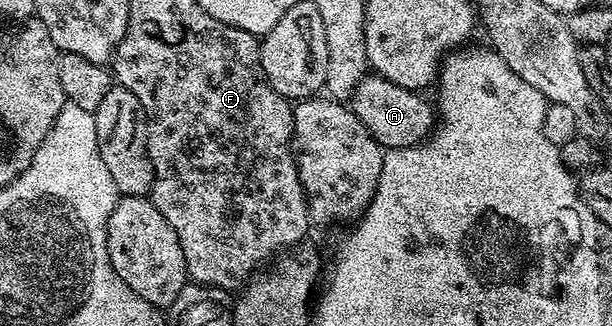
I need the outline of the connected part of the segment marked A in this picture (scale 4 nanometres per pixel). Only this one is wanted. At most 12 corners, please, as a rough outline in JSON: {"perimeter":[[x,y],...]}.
{"perimeter":[[367,74],[349,107],[384,150],[422,144],[426,95]]}

